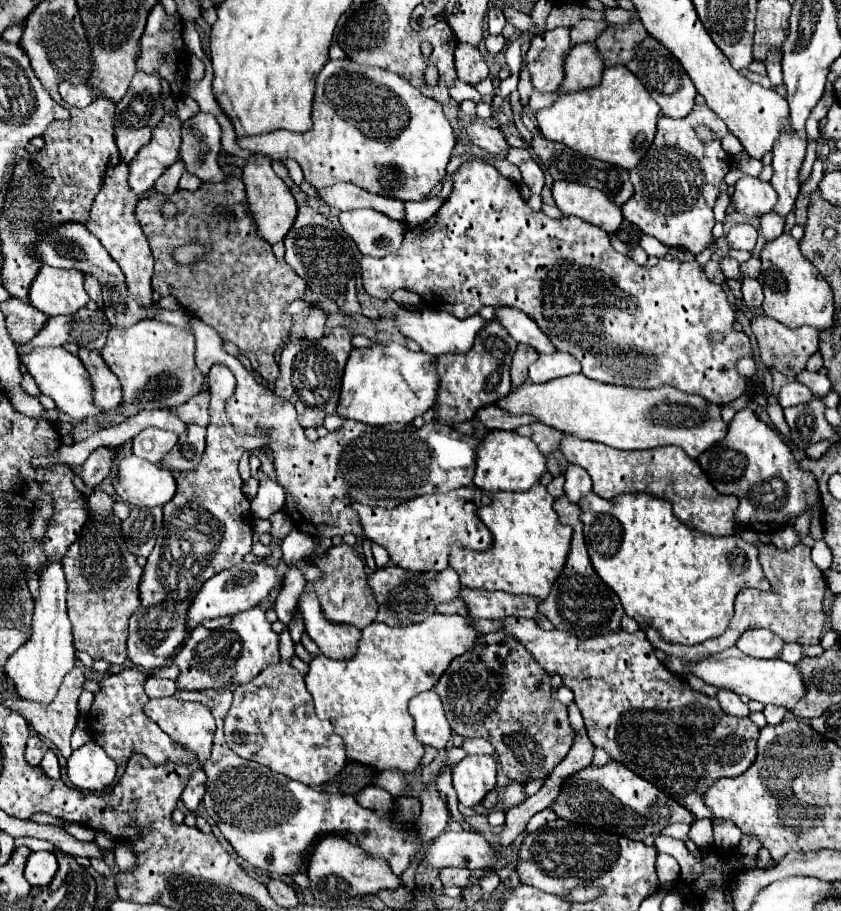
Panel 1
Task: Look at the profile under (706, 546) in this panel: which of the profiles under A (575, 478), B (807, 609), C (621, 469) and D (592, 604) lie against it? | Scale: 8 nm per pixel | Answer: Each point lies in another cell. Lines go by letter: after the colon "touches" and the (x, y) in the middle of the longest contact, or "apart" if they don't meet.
A: touches (584, 495)
B: touches (733, 608)
C: touches (672, 510)
D: touches (596, 571)

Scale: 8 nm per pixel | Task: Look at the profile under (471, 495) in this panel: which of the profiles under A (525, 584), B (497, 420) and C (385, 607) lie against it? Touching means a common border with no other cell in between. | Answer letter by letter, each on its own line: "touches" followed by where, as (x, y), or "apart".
A: touches (474, 549)
B: apart
C: touches (419, 571)

